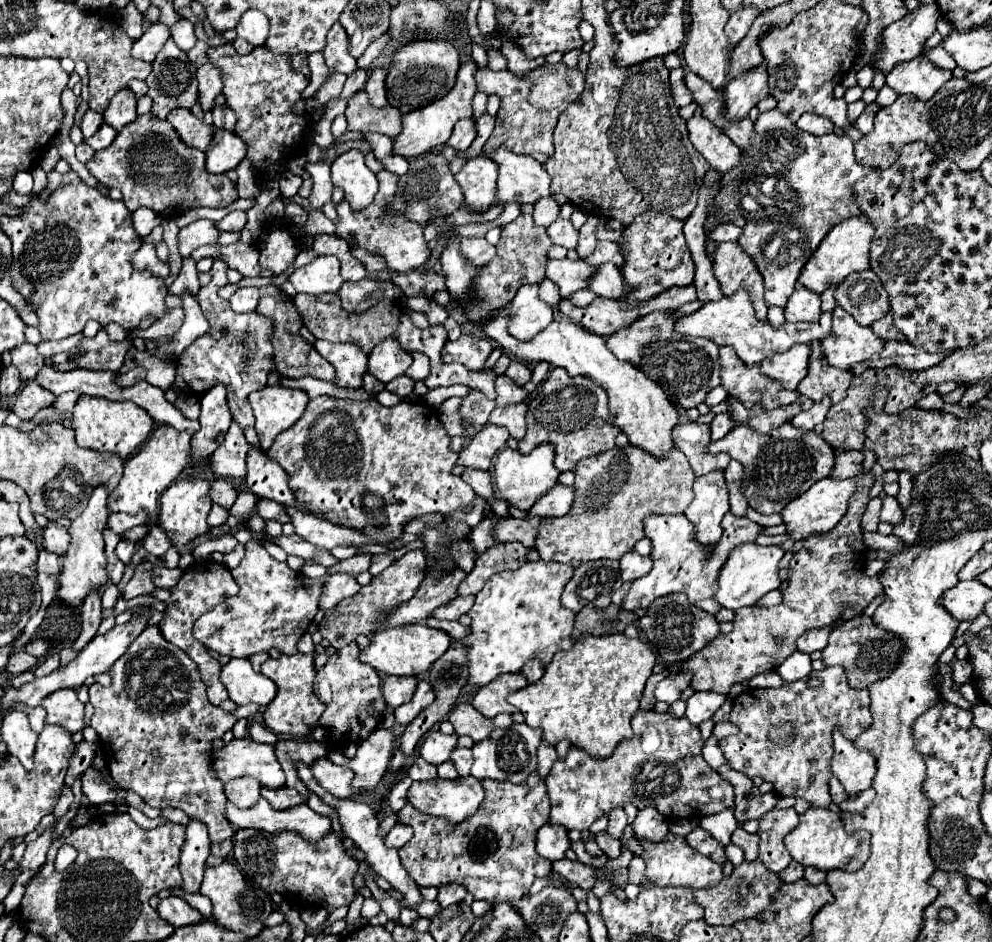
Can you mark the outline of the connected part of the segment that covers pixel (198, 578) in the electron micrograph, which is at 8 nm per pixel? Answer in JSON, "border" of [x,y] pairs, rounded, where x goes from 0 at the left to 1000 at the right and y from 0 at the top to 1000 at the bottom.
{"border":[[[212,597],[210,601],[210,609],[185,609],[181,614],[181,618],[173,624],[173,633],[169,637],[169,648],[167,648],[167,656],[161,660],[161,669],[163,669],[163,675],[173,682],[175,686],[183,688],[198,705],[200,705],[200,713],[202,713],[202,720],[204,724],[210,728],[208,730],[208,737],[210,737],[210,743],[216,747],[216,749],[222,749],[228,741],[230,741],[230,735],[228,730],[224,728],[222,724],[222,705],[220,701],[216,701],[212,694],[210,694],[210,688],[204,686],[196,675],[194,675],[194,665],[196,660],[210,648],[214,648],[218,641],[226,639],[228,635],[240,631],[240,620],[236,618],[234,609],[230,607],[230,603],[226,603],[224,599],[218,599],[218,597]]]}

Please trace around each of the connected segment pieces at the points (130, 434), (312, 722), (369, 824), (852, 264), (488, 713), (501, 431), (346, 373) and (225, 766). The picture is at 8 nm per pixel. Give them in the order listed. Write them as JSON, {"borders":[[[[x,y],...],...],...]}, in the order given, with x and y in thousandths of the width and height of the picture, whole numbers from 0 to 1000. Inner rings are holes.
{"borders":[[[[81,420],[75,435],[73,435],[73,454],[77,459],[77,471],[81,476],[97,478],[97,480],[111,480],[127,488],[133,484],[151,463],[155,454],[155,446],[137,431],[135,427],[113,427],[107,423],[95,420]]],[[[294,694],[294,696],[282,696],[278,701],[270,699],[264,705],[264,715],[270,718],[280,735],[278,741],[268,749],[266,754],[266,769],[276,775],[278,779],[292,779],[292,781],[310,781],[319,771],[321,771],[321,762],[327,756],[327,747],[317,739],[317,694]]],[[[300,811],[300,824],[302,828],[310,834],[310,839],[319,841],[331,856],[339,858],[341,860],[341,868],[343,868],[343,875],[345,875],[345,883],[349,890],[353,890],[367,907],[369,907],[369,915],[375,917],[377,926],[385,932],[389,932],[397,945],[405,947],[407,949],[407,955],[419,960],[425,955],[425,949],[421,945],[421,941],[417,941],[417,936],[413,936],[413,930],[409,928],[409,924],[405,924],[405,917],[403,917],[403,911],[401,911],[401,904],[395,900],[389,900],[387,898],[387,890],[381,885],[381,870],[379,870],[379,864],[377,860],[367,854],[367,851],[361,851],[361,849],[341,849],[337,847],[331,839],[325,839],[325,834],[321,834],[321,830],[317,830],[317,824],[313,822],[313,813],[310,811]]],[[[869,229],[863,231],[855,231],[853,236],[847,236],[845,240],[841,240],[841,244],[837,244],[837,248],[829,255],[829,261],[825,261],[825,265],[817,272],[817,278],[813,278],[813,282],[808,285],[808,291],[804,295],[804,299],[815,306],[821,308],[823,312],[829,312],[831,308],[835,308],[839,301],[847,301],[851,299],[851,295],[857,289],[867,289],[877,285],[877,274],[875,274],[875,263],[881,251],[881,242],[877,240],[877,236]]],[[[506,715],[502,720],[498,720],[498,724],[486,728],[486,732],[480,735],[476,749],[482,756],[486,756],[490,762],[498,762],[504,756],[518,758],[520,752],[510,745],[510,739],[514,735],[528,730],[530,726],[532,726],[532,722],[528,720],[528,715]]],[[[490,450],[486,459],[482,459],[474,471],[464,480],[462,493],[470,497],[482,497],[482,499],[494,499],[498,484],[510,473],[510,467],[514,465],[510,454],[502,454],[496,450]]],[[[319,361],[317,369],[327,382],[331,382],[337,389],[339,410],[343,412],[363,412],[365,410],[365,397],[369,395],[371,378],[361,367]]],[[[252,783],[234,786],[220,798],[214,798],[214,817],[224,830],[246,824],[262,828],[268,837],[280,837],[288,830],[286,817],[276,800],[276,792],[262,790]]]]}

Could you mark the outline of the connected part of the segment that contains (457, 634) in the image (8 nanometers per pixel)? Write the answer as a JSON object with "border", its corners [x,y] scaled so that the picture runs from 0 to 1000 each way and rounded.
{"border":[[[431,656],[431,658],[429,658],[429,665],[448,669],[448,671],[450,671],[454,677],[458,677],[458,679],[470,677],[470,675],[474,673],[474,667],[472,667],[472,665],[466,665],[464,660],[446,660],[446,658],[440,658],[440,656]]]}

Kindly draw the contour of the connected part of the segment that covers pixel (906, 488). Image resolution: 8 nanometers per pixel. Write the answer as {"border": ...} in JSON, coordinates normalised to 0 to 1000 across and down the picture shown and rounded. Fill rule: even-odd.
{"border":[[[907,501],[907,524],[905,524],[905,533],[907,533],[909,541],[913,541],[919,535],[919,507],[915,505],[915,501]]]}

